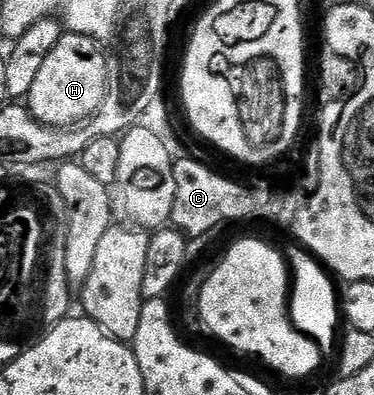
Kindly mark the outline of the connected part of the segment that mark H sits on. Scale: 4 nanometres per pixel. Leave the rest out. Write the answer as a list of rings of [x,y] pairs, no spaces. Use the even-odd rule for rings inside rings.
[[[62,33],[59,44],[51,48],[51,56],[43,60],[35,84],[27,99],[29,111],[45,125],[70,126],[81,122],[101,107],[105,85],[109,83],[107,54],[102,43],[82,34]]]

